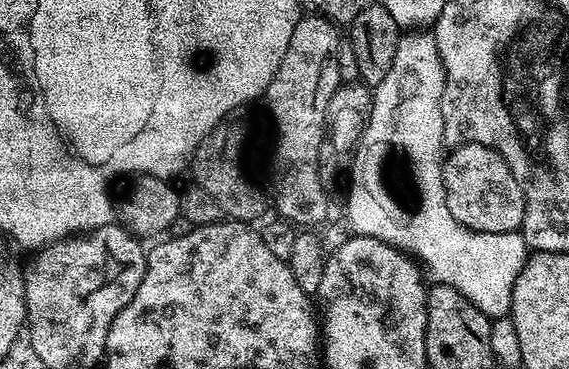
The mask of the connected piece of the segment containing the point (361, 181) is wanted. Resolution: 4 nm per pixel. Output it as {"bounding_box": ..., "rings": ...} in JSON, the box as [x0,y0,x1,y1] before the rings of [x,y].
{"bounding_box":[345,30,529,316],"rings":[[[411,30],[400,35],[393,66],[385,80],[373,88],[371,115],[366,117],[363,136],[350,157],[351,189],[347,192],[345,215],[352,224],[354,235],[375,236],[386,244],[394,244],[414,257],[429,276],[431,271],[430,279],[434,283],[453,286],[487,316],[505,316],[510,313],[513,288],[525,266],[529,249],[522,231],[474,232],[457,222],[446,206],[442,185],[445,129],[441,114],[446,81],[443,59],[434,35],[427,30]]]}

